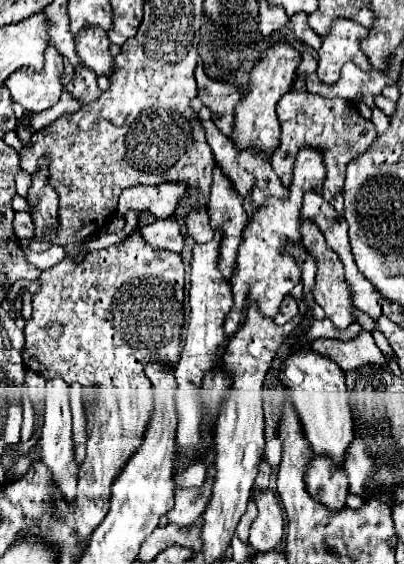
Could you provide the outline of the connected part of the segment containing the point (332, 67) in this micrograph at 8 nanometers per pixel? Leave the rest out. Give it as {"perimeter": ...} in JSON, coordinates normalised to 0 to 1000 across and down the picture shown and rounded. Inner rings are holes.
{"perimeter":[[[859,32],[824,35],[819,57],[800,67],[800,82],[790,89],[790,142],[804,149],[834,145],[854,110],[879,110],[894,124],[918,124],[918,113],[889,82],[903,64],[908,50],[894,43]]]}

